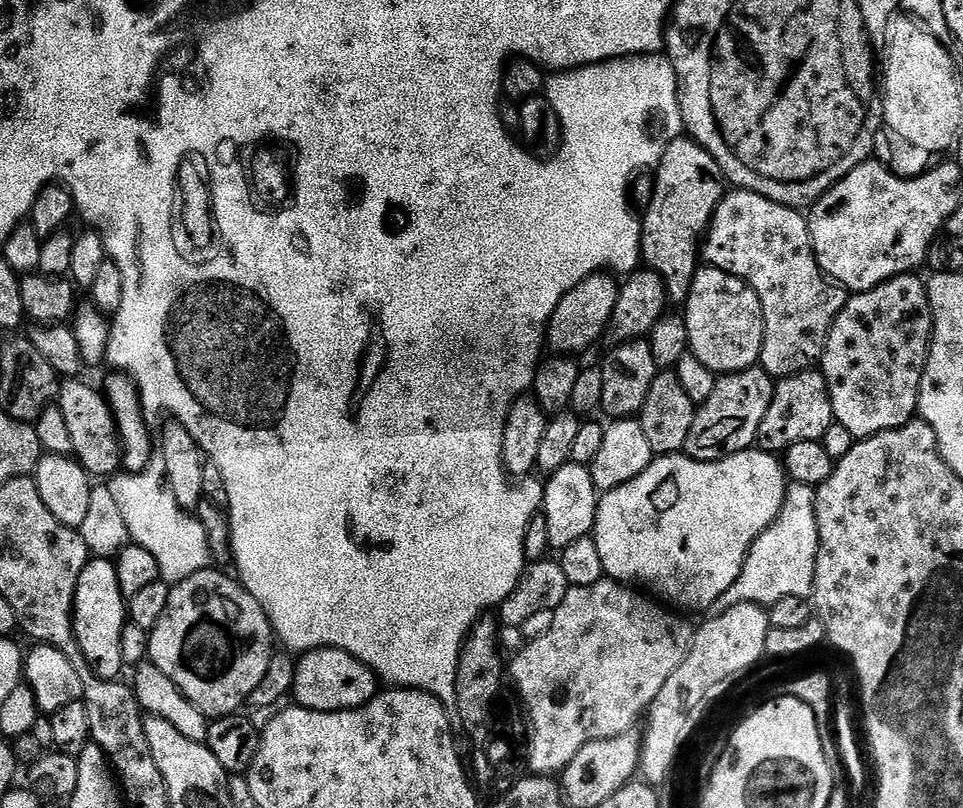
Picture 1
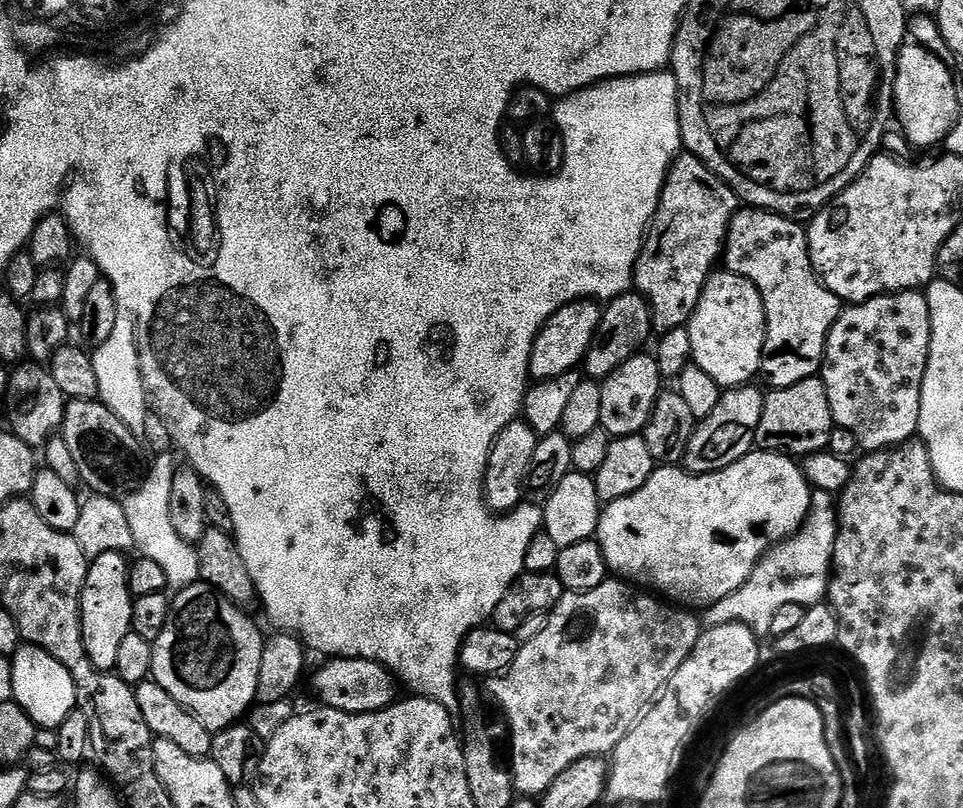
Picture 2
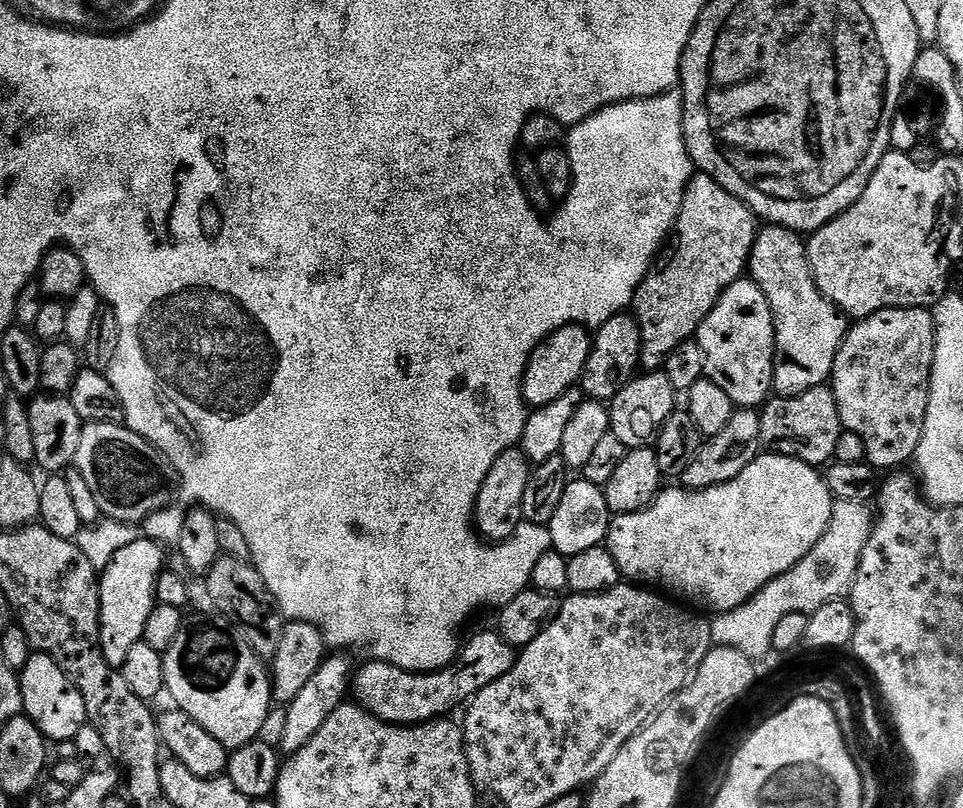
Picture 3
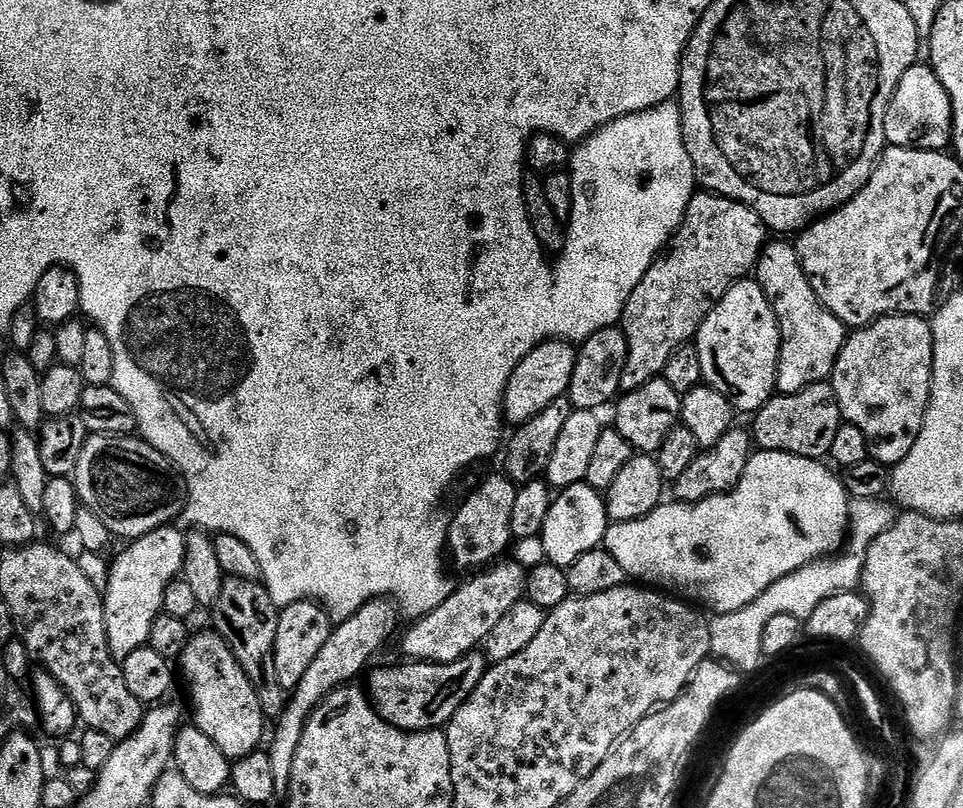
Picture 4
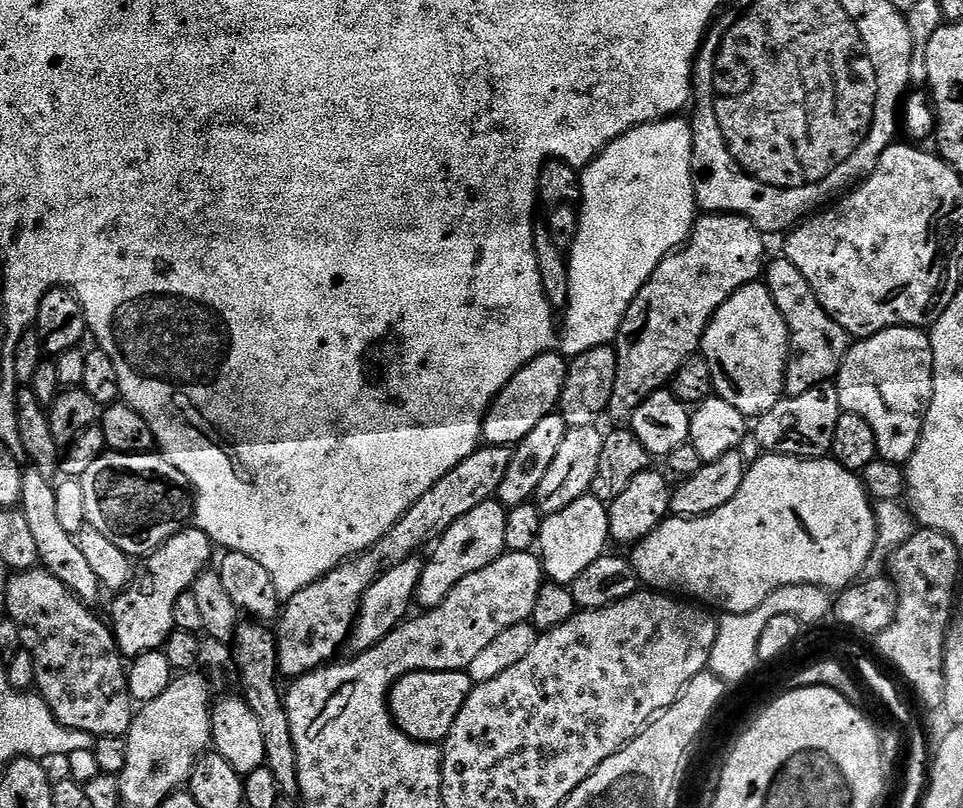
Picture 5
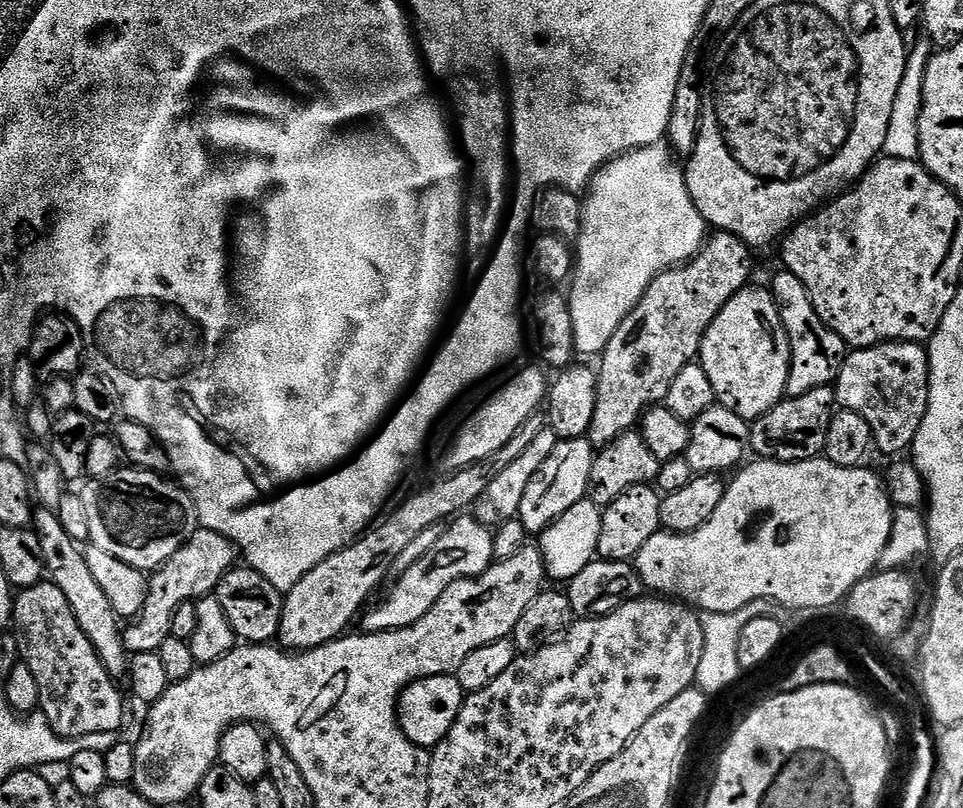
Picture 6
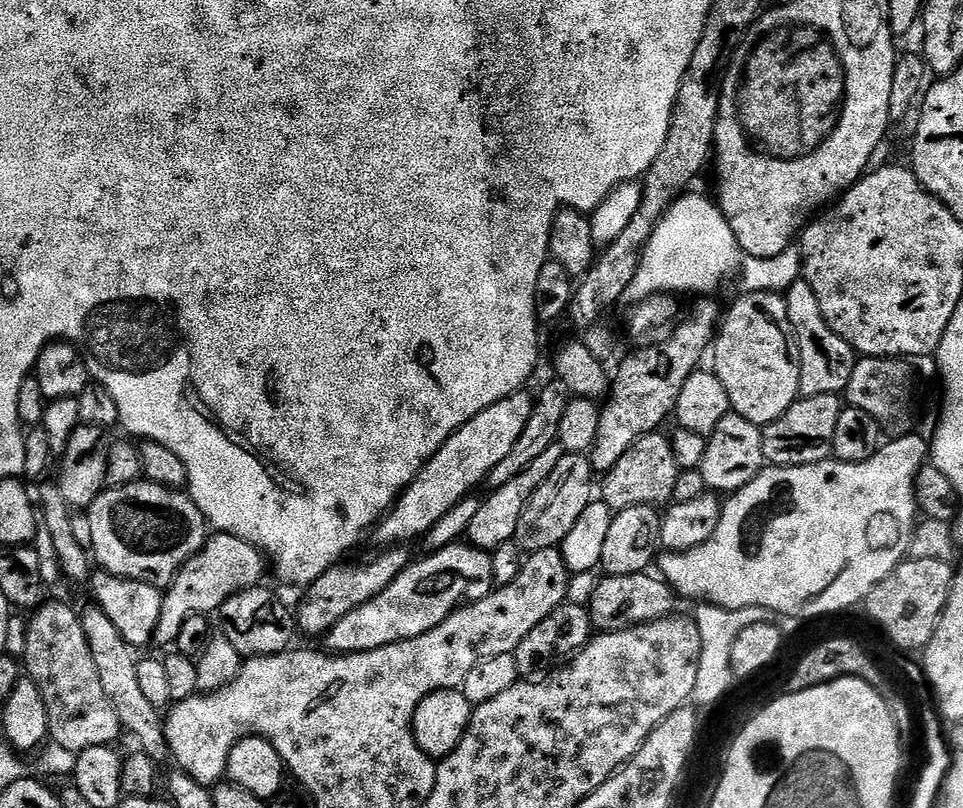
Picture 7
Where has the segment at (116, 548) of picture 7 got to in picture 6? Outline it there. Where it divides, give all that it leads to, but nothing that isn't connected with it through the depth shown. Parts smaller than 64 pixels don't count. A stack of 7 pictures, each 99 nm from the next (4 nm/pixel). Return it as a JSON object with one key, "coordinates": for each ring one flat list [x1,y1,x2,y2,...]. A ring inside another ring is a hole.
{"coordinates":[[121,466,109,476,89,479,88,485,82,489,86,502,86,518,90,522,88,540,91,547,106,550,118,558,118,562,126,562,126,566,134,566,140,572,151,574,169,560,191,536,196,533,198,521,196,507,192,495,175,479,159,472,148,472,144,468]]}

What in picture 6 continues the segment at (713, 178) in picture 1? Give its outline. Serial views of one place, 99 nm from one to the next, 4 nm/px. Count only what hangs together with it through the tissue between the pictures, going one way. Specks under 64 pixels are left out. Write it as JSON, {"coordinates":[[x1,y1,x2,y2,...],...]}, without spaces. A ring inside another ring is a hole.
{"coordinates":[[717,231,715,235,705,243,695,260,664,273,649,286,648,293,642,297,634,313,636,325,633,326,628,341,625,344,617,343,611,349,612,365,608,368,608,384,606,380,606,387,600,393,592,428,587,435,587,439,591,440,593,445,612,445,625,432,633,431,641,423,645,412,667,401,675,379,682,374,684,367,699,357,708,327,718,318,720,311,730,302,730,298,734,298,734,294,749,287,753,249,742,238,729,232]]}

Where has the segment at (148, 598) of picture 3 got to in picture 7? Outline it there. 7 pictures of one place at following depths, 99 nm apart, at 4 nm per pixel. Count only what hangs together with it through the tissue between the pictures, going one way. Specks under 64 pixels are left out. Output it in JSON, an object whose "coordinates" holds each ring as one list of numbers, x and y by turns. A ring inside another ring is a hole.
{"coordinates":[[216,532,209,535,202,546,202,550,181,566,180,572,173,578,171,584,168,585,164,592,162,612,158,614,158,624,152,634,152,644,156,646,158,644,175,645,178,634,182,632,182,622,186,622,186,618,219,613,222,602,226,602,226,598,230,598,247,588,257,587,263,581,260,579,264,576,264,568,266,572,266,557,264,553,257,550,250,542,225,532]]}

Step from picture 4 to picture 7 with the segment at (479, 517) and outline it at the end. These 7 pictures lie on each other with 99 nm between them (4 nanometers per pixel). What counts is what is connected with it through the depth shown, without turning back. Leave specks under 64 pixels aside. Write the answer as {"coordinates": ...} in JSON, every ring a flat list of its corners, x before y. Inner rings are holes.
{"coordinates":[[457,542,423,558,410,563,380,594,336,622,326,633,327,651,332,654,365,652,418,638,418,634,434,630,434,626,457,608,486,598,494,590,492,558,481,548]]}

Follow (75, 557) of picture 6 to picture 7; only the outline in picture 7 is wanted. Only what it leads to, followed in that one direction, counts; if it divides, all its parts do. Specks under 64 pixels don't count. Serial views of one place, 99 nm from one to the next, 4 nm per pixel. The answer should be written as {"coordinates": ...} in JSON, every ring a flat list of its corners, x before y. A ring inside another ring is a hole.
{"coordinates":[[95,606,89,608,81,613,83,633,86,634,87,645,90,646,90,654,93,655,102,690,105,691,110,706,114,706,114,714,118,714,121,729,127,735,129,732,140,743,137,744,139,751,147,754,157,766,163,765,163,760,167,761,170,756,164,734,164,716,161,709,150,706,150,702,139,687,137,651,125,643,104,611]]}

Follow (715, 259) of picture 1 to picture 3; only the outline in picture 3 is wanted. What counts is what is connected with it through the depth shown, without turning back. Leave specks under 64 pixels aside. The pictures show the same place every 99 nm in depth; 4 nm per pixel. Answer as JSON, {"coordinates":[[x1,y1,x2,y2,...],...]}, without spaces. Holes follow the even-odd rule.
{"coordinates":[[768,224,756,233,748,255,747,275,770,302,776,353,772,363,772,392,776,396,797,396,827,385,832,378,834,358,850,324,843,312,818,290,808,265,806,240,799,232]]}

